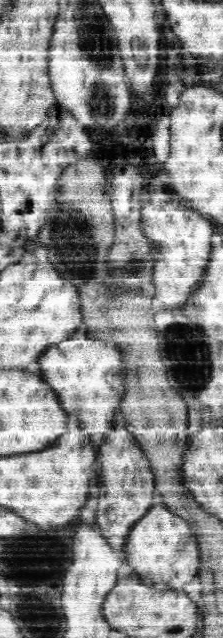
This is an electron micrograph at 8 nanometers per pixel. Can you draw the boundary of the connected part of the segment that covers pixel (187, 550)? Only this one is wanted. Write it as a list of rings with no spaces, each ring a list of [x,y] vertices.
[[[163,503],[155,504],[136,524],[125,559],[130,566],[134,567],[134,574],[142,580],[163,587],[183,589],[195,576],[198,576],[200,553],[200,542],[197,541],[188,519],[173,513],[173,510]]]

